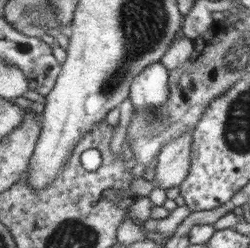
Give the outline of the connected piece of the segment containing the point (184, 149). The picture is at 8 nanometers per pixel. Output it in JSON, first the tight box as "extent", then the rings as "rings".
{"extent":[153,134,194,188],"rings":[[[191,134],[177,137],[161,149],[153,179],[156,188],[176,188],[187,178],[191,171],[191,156],[194,154],[194,138]]]}

